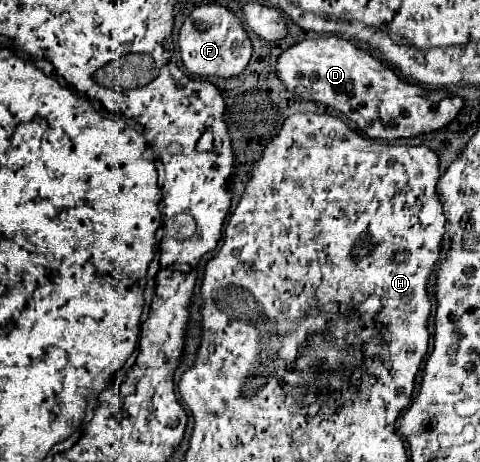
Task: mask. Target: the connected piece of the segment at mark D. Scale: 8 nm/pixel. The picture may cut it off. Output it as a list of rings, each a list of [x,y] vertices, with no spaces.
[[[334,35],[294,43],[278,57],[276,73],[288,91],[342,111],[374,141],[416,137],[440,129],[450,123],[464,105],[462,97],[404,83],[368,51]]]

